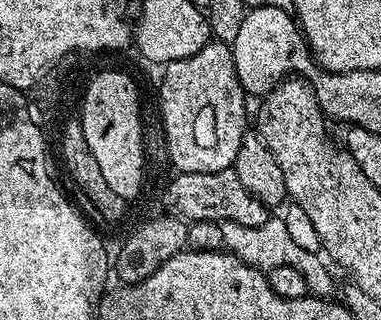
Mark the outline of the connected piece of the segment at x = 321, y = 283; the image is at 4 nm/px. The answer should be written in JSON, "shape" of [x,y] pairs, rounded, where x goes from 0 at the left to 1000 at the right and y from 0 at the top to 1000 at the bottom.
{"shape":[[[701,678],[693,703],[619,703],[617,697],[580,700],[588,728],[588,775],[601,794],[614,797],[630,819],[648,822],[656,834],[672,834],[696,853],[719,834],[764,834],[787,853],[787,866],[803,881],[806,913],[824,928],[866,928],[877,909],[877,872],[866,847],[843,822],[837,800],[806,778],[787,778],[777,756],[766,753],[748,691],[740,678]]]}

